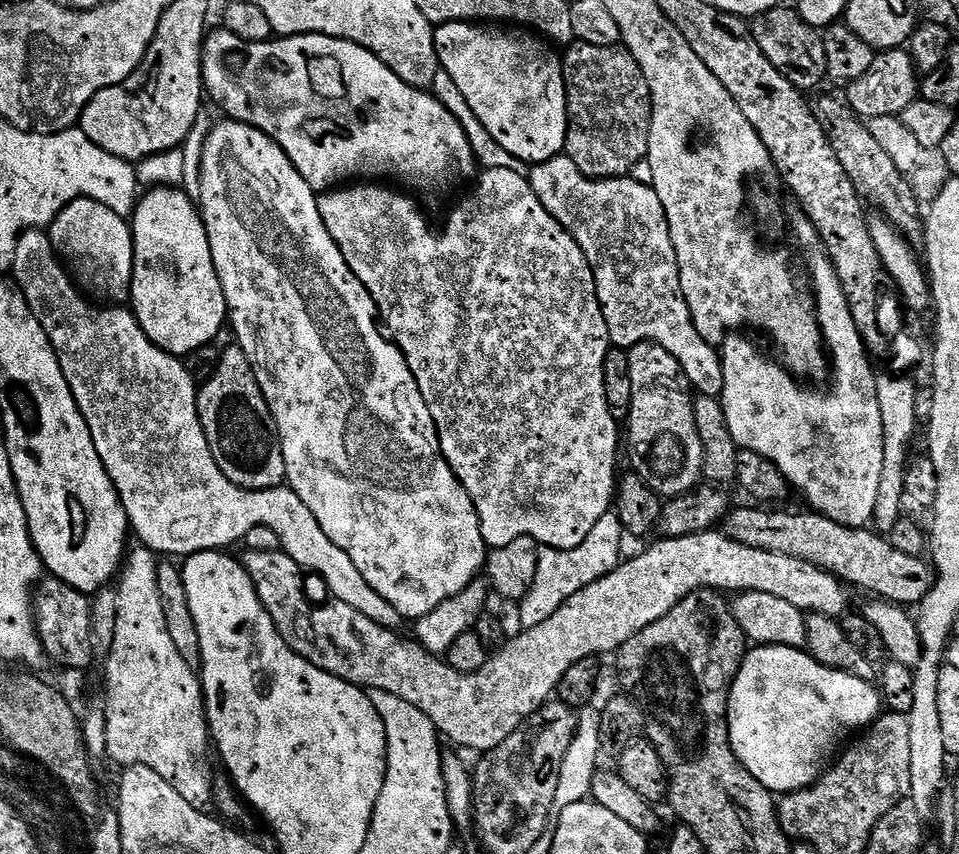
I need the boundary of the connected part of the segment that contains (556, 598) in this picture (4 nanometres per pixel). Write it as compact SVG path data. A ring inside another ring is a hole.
M609 510L602 518L598 518L598 526L586 534L586 542L582 546L561 550L560 548L541 547L538 554L538 574L534 574L534 586L519 601L521 629L533 628L546 622L554 610L558 610L578 590L590 586L590 582L598 582L606 574L610 574L622 563L620 543L626 540L624 527L620 525L620 517Z

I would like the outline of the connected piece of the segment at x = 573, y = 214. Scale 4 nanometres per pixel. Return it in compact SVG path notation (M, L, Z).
M566 154L554 157L531 169L530 179L534 194L546 206L546 210L576 239L582 254L592 267L598 302L606 318L608 339L617 348L625 350L649 340L662 346L678 358L689 385L701 396L719 397L724 385L722 356L713 345L707 344L698 334L680 285L678 258L674 254L674 242L670 238L670 226L666 222L666 210L658 194L650 185L642 185L631 178L594 180L584 176L578 166Z

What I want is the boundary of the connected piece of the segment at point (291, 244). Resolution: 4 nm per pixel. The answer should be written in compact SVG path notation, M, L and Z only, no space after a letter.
M231 118L221 119L213 123L208 132L206 146L202 154L200 167L200 195L198 207L204 218L206 234L210 238L210 254L214 258L214 270L218 270L218 278L222 282L224 297L228 303L228 320L230 328L236 331L235 343L250 358L254 374L258 378L258 386L266 398L280 435L282 454L286 462L286 484L302 502L306 502L306 510L314 514L318 526L354 562L358 574L366 578L394 610L409 622L421 620L434 606L442 606L446 598L454 598L454 594L462 594L466 586L470 586L485 571L489 549L482 538L482 530L478 522L478 514L470 494L460 484L454 470L446 462L440 449L440 439L434 426L434 418L426 406L426 398L422 398L422 390L418 390L418 382L402 354L402 350L382 331L378 323L376 303L371 294L358 282L358 278L350 270L346 258L342 258L342 250L330 238L330 230L326 230L326 222L322 222L322 214L318 214L318 194L298 174L298 170L290 162L290 158L268 135L249 124Z

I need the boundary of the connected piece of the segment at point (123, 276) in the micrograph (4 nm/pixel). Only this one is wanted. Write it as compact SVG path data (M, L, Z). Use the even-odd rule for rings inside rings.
M75 200L56 215L56 221L50 225L50 235L57 256L66 265L75 283L89 297L97 296L92 298L112 306L129 303L132 295L134 250L132 230L125 217L114 214L114 210L97 200Z

